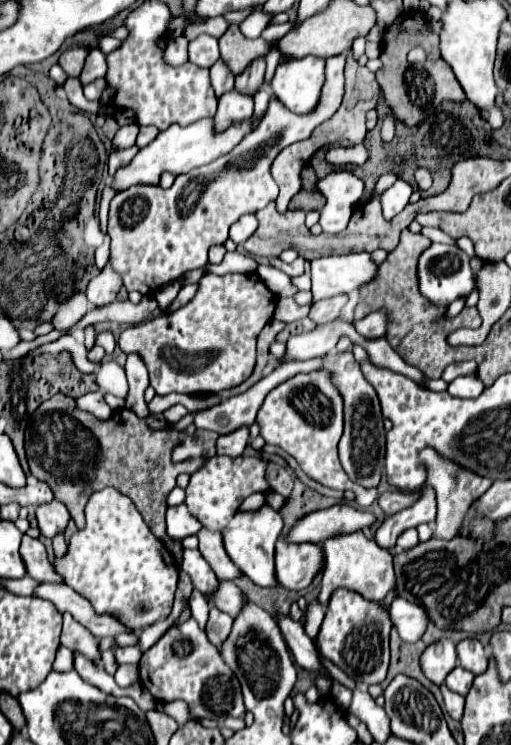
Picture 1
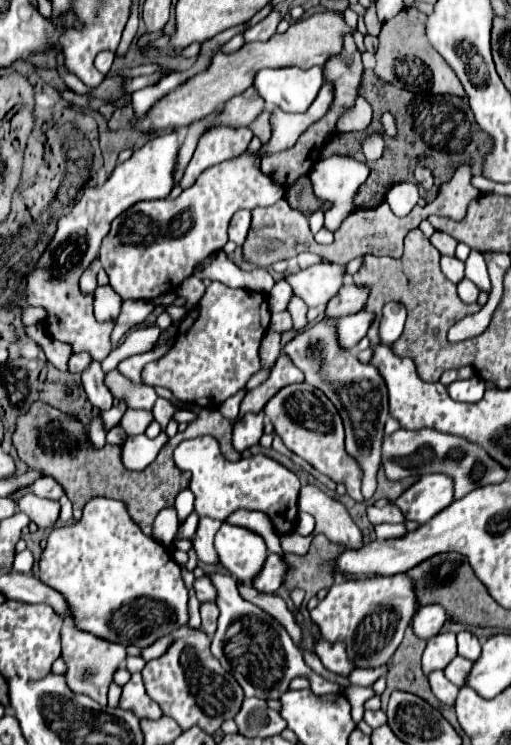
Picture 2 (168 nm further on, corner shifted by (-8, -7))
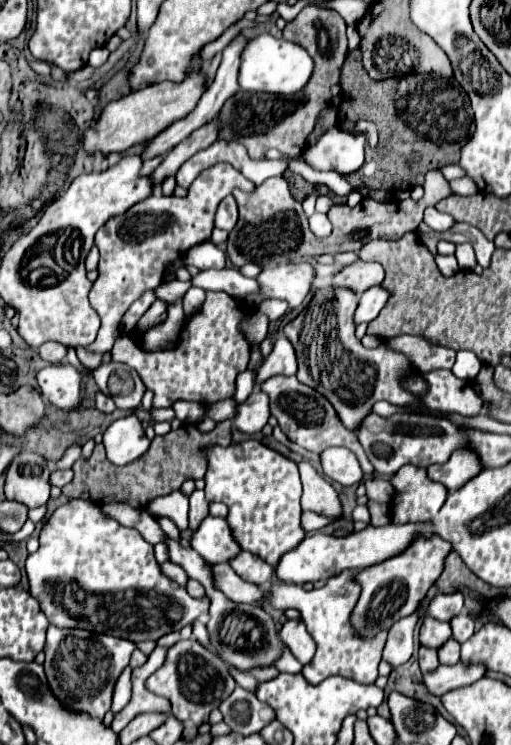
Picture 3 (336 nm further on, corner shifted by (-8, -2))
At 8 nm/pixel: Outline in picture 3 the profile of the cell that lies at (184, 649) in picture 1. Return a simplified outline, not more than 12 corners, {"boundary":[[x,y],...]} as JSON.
{"boundary":[[173,644],[147,690],[197,726],[235,690],[217,654]]}

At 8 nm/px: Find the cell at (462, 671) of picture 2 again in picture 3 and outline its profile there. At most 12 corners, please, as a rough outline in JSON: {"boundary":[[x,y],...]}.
{"boundary":[[453,638],[441,646],[439,662],[447,666],[457,664],[459,642]]}

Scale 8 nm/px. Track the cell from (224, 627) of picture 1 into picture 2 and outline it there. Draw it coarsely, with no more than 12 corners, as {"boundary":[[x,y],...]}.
{"boundary":[[201,603],[201,629],[211,637],[219,615],[215,603]]}

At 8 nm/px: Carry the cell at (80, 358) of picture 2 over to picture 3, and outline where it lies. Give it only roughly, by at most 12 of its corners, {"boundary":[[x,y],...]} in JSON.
{"boundary":[[45,342],[39,354],[51,364],[61,364],[67,348],[61,342]]}

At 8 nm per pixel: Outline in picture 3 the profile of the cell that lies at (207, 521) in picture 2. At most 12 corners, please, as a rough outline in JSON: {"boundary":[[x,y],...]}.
{"boundary":[[203,490],[189,496],[189,528],[197,530],[209,516]]}

